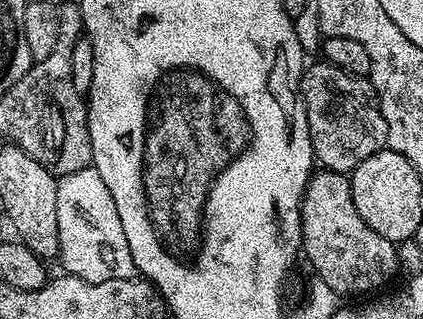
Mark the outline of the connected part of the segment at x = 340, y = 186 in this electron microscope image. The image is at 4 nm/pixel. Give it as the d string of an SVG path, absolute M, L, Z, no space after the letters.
M316 169L299 211L303 221L302 253L305 258L307 254L316 270L314 273L338 296L379 290L395 273L400 273L396 243L385 240L385 236L377 236L377 232L361 220L361 212L357 212L357 204L353 204L353 188L348 175Z

